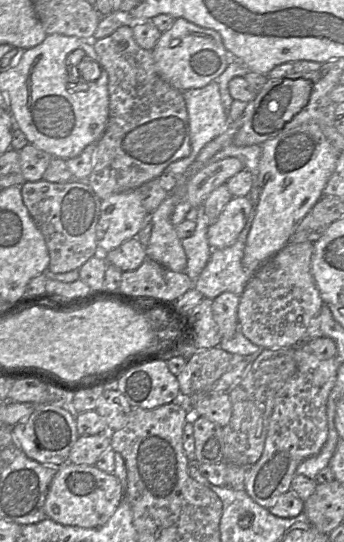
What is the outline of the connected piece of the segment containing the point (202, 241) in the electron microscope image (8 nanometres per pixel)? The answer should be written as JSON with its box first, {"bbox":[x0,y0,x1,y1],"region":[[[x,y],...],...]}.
{"bbox":[181,205,212,282],"region":[[[202,205],[192,208],[196,208],[198,212],[196,229],[190,237],[182,239],[181,243],[187,257],[185,273],[195,282],[207,265],[212,249],[208,244],[206,235],[208,220],[204,208]]]}

